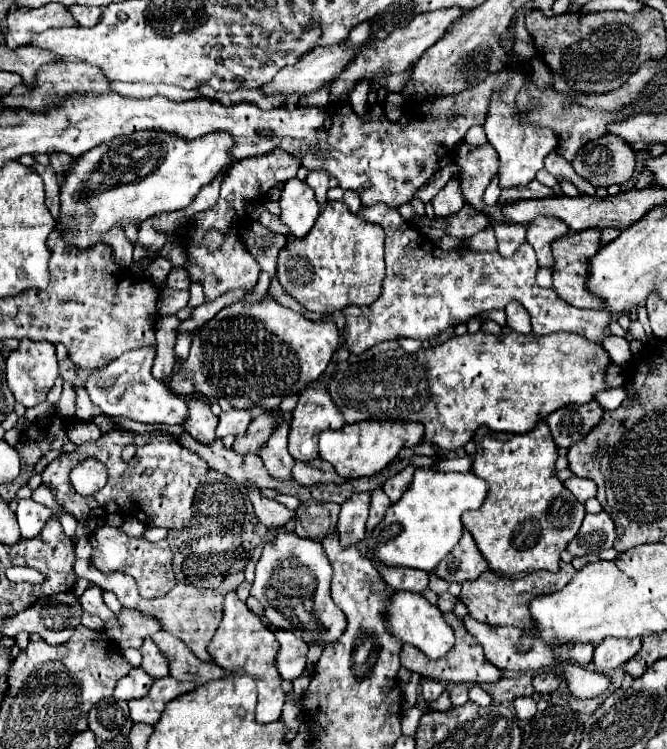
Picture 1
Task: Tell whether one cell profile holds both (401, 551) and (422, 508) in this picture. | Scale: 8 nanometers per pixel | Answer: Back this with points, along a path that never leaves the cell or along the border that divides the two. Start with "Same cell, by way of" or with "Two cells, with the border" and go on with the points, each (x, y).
Same cell, by way of (413, 525)

